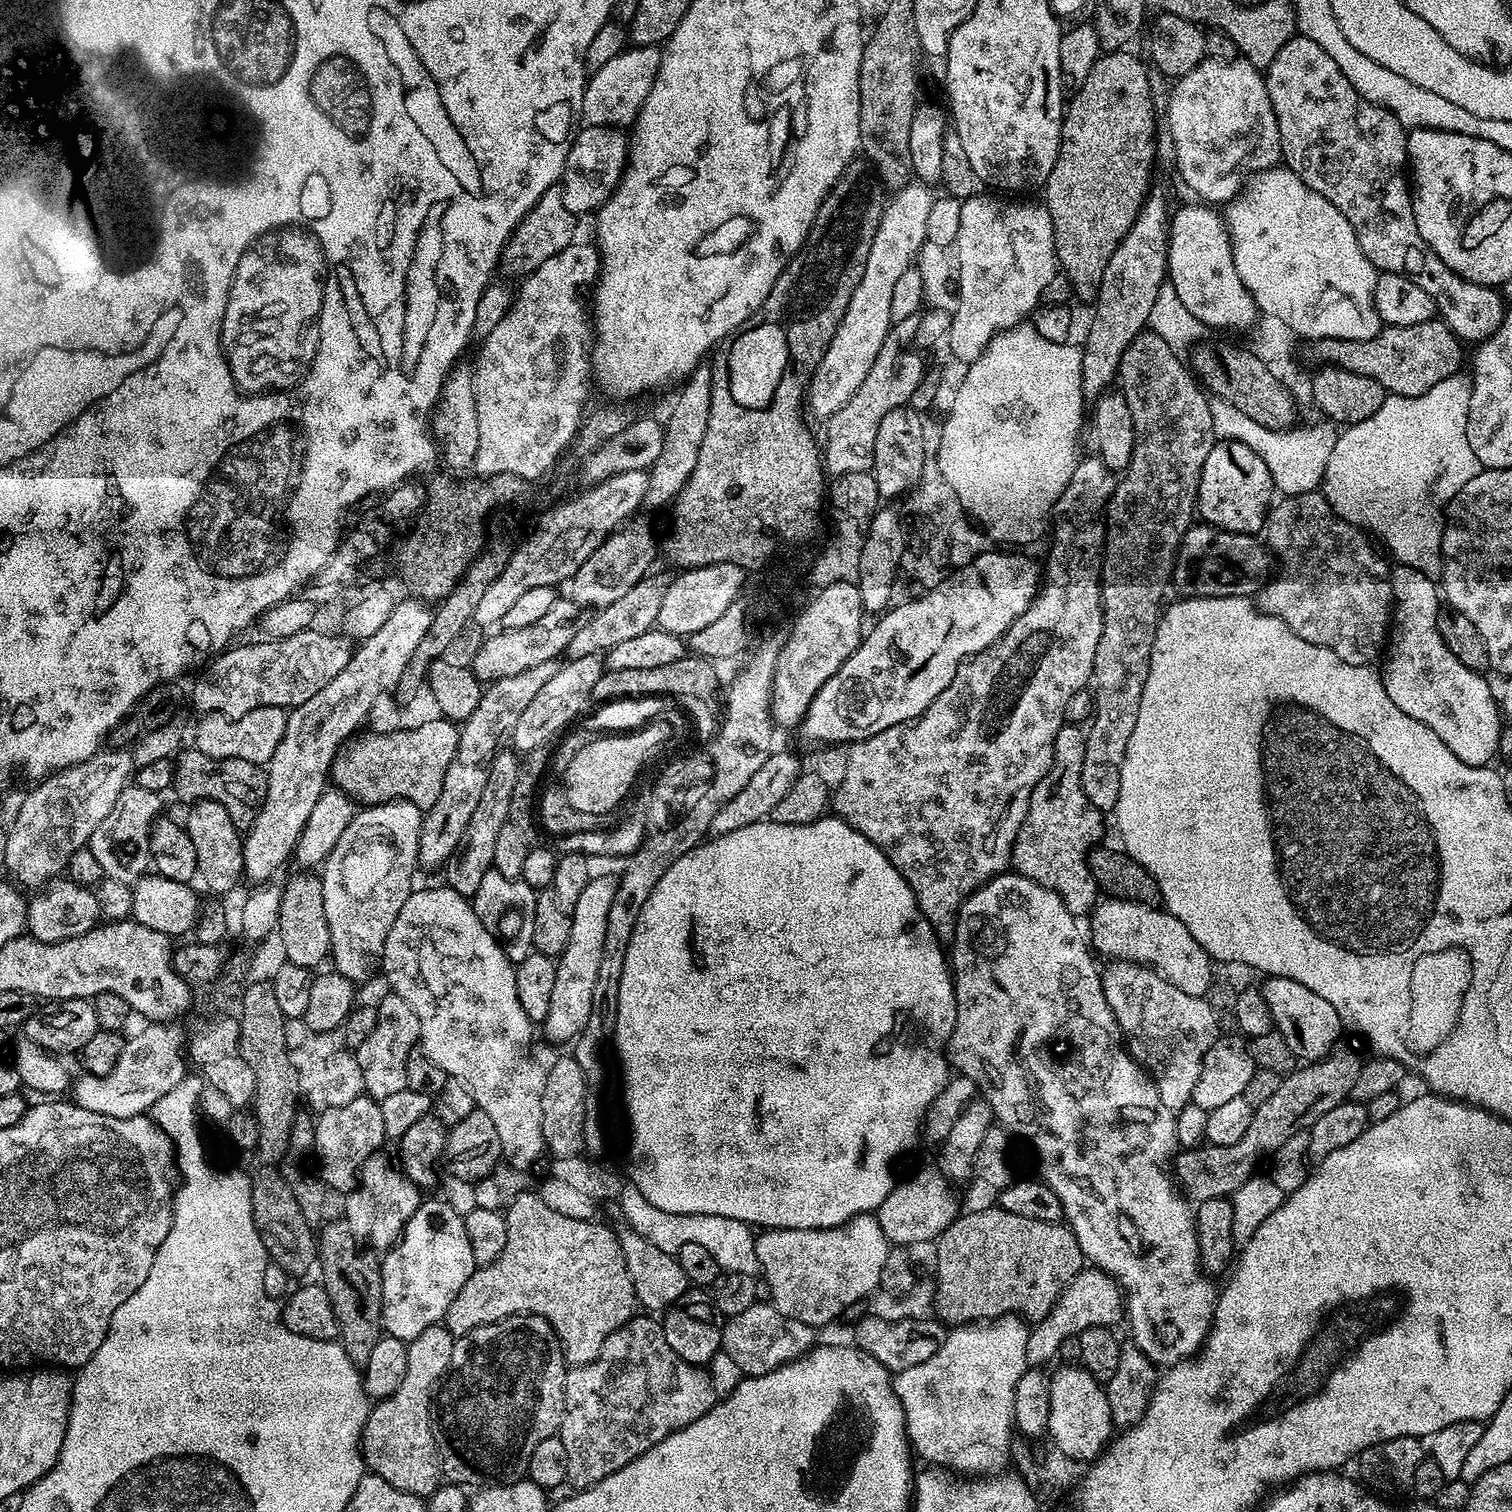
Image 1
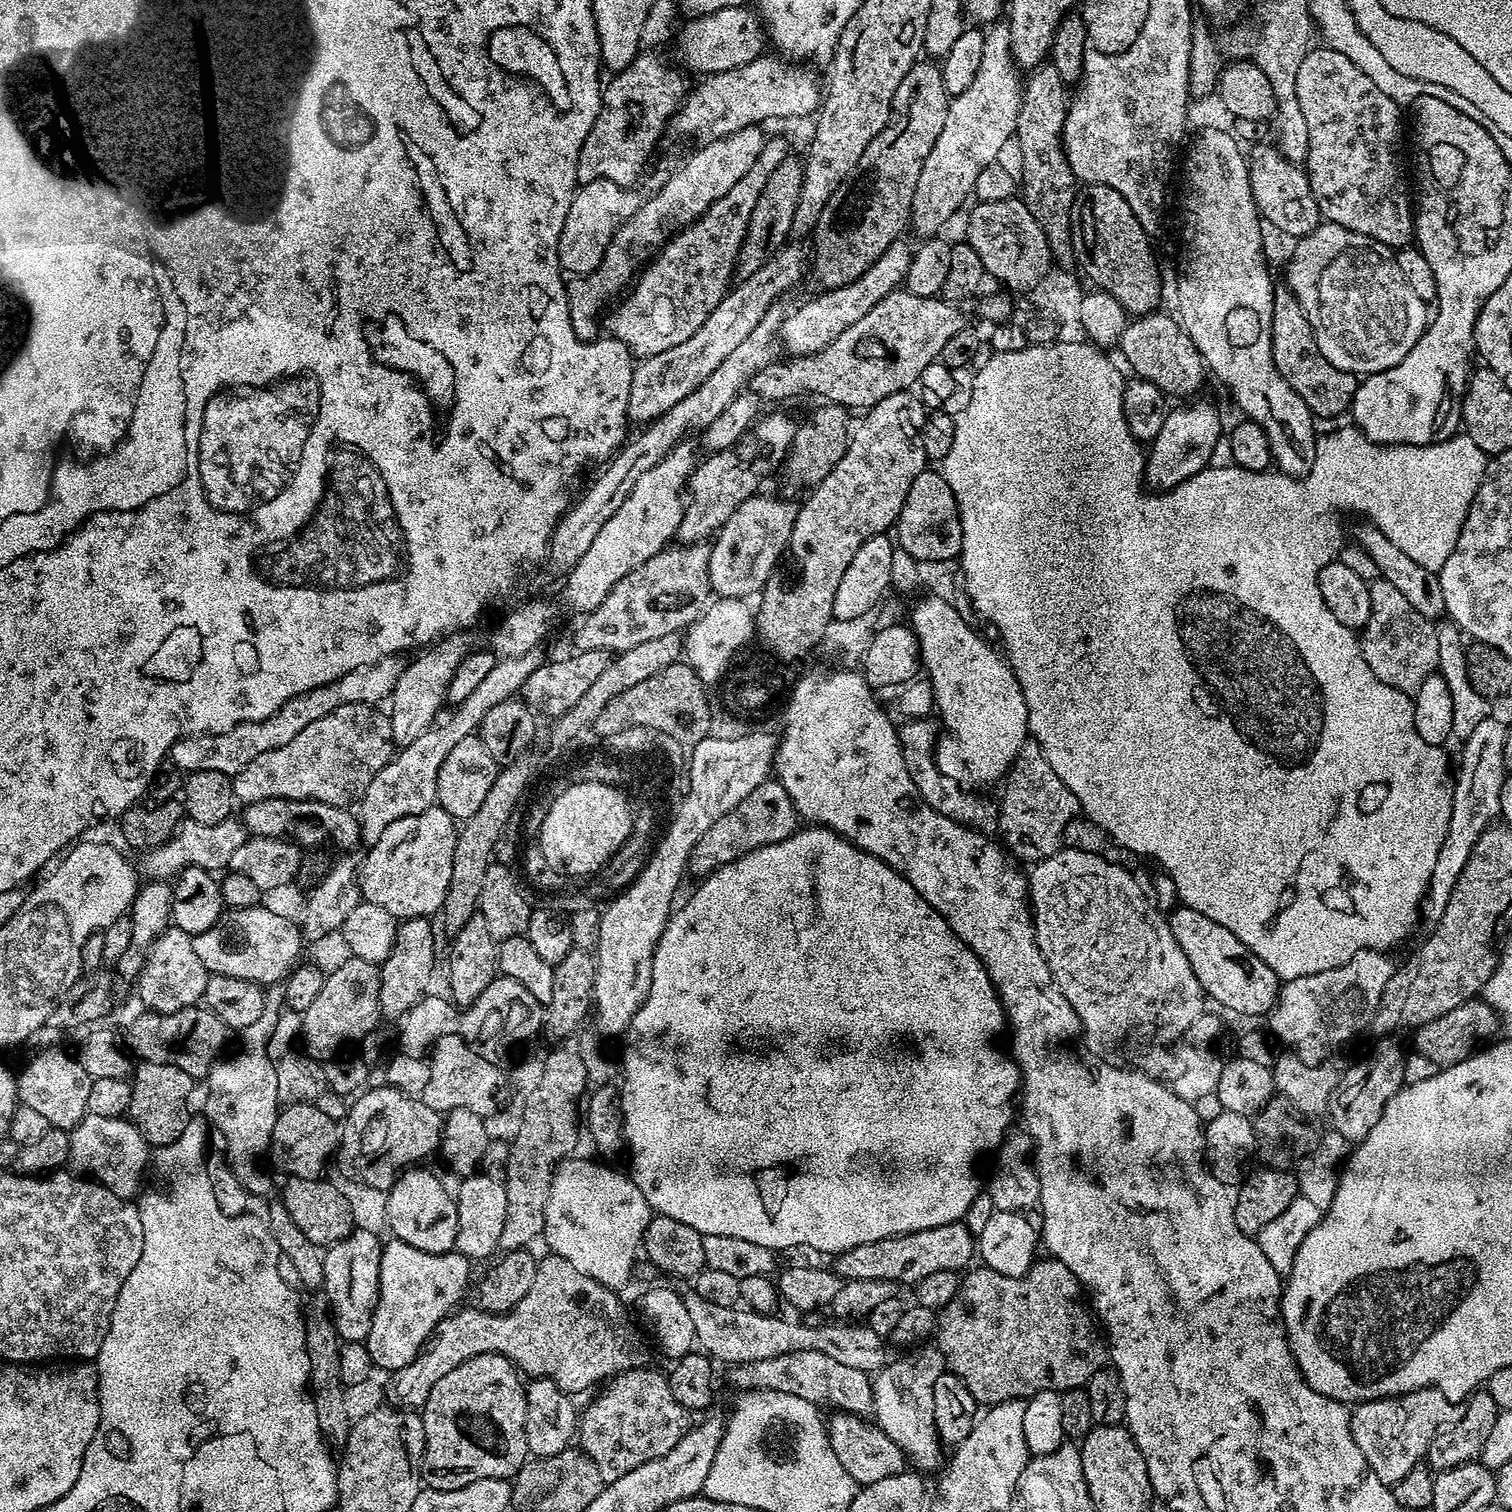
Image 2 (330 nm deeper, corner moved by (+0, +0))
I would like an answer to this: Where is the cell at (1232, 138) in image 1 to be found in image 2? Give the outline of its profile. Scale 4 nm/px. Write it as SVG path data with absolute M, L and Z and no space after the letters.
M1275 146L1253 147L1247 157L1248 173L1250 174L1250 186L1254 194L1256 209L1261 217L1268 220L1280 232L1285 232L1291 238L1309 236L1318 225L1322 223L1322 217L1318 210L1318 202L1314 202L1314 194L1310 190L1305 169L1291 164L1280 149Z

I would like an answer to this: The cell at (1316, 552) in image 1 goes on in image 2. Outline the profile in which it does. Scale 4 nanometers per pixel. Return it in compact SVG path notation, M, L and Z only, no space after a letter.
M1379 579L1369 583L1370 622L1359 633L1358 639L1364 666L1378 678L1396 690L1415 694L1439 666L1437 625L1422 618L1414 606L1390 582Z

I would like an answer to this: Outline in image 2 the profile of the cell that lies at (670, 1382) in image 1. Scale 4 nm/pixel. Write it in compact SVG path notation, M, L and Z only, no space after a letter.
M652 1366L631 1368L620 1373L611 1381L612 1389L601 1394L597 1400L588 1404L588 1409L581 1411L578 1416L578 1444L588 1456L594 1458L598 1466L598 1474L602 1474L605 1482L621 1478L628 1471L650 1462L654 1458L662 1458L678 1445L684 1433L689 1430L689 1413L670 1394L667 1375L662 1371L655 1372Z

